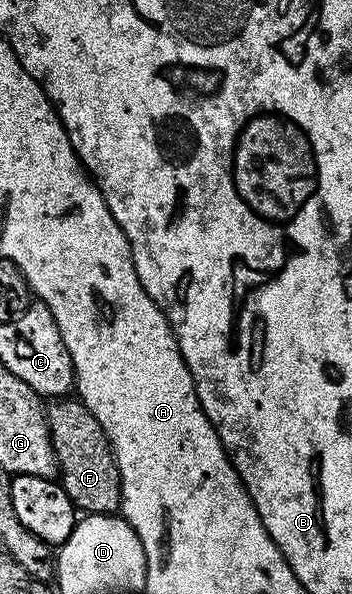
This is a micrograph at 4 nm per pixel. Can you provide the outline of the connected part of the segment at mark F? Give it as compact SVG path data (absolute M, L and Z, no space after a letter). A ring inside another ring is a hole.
M60 397L47 404L46 423L49 425L54 456L58 461L61 485L75 508L85 514L117 514L122 503L122 478L99 419L81 400Z

